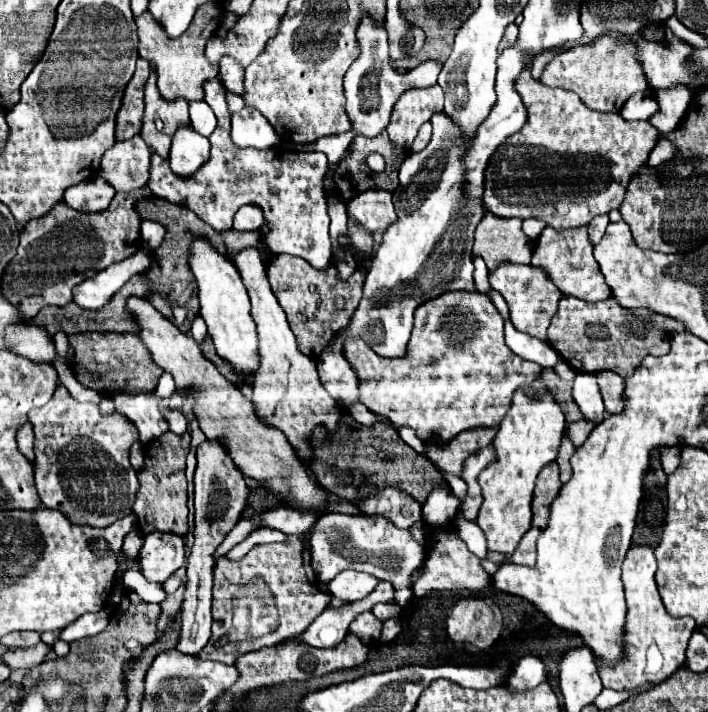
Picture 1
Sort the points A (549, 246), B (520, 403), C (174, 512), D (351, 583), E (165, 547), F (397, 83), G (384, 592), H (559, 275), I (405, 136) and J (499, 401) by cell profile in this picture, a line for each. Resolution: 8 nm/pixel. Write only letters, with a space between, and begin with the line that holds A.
A H
B
C
D
E
F
G
I
J

